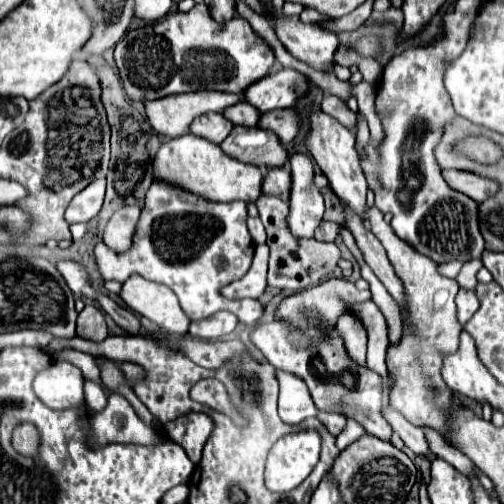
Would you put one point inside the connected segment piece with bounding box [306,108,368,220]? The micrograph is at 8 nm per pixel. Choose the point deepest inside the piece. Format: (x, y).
(332, 145)

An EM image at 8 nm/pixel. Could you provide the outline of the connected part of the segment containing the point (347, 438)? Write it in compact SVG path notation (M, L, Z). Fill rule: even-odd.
M348 420L348 424L346 424L346 428L338 434L338 438L336 438L336 446L338 446L338 450L342 450L342 448L348 448L352 442L356 442L360 436L364 436L366 432L364 432L364 426L360 426L356 420Z

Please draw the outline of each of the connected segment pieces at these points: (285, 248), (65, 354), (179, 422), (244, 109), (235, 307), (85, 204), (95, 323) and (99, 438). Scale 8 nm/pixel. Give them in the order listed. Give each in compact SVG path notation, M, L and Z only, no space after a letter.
M262 194L256 200L260 220L266 228L268 234L268 248L270 248L270 268L268 268L268 288L278 288L278 290L290 290L290 292L300 292L306 290L308 286L316 286L322 282L330 272L336 270L338 262L342 260L340 248L334 242L318 242L318 240L300 240L292 236L288 228L288 202L282 202L276 196Z
M64 349L56 355L56 358L58 360L66 360L73 363L75 366L80 368L86 379L89 379L104 388L104 384L100 377L100 370L92 355L74 349Z
M190 412L164 424L164 434L172 442L180 444L194 464L200 462L202 448L212 430L214 430L214 420L204 412Z
M246 100L234 104L232 108L224 110L224 116L228 120L232 120L234 124L242 124L242 126L256 126L260 122L262 112L256 112L256 108L252 108L252 104L248 104Z
M154 180L146 192L142 216L134 234L134 246L126 254L116 254L104 244L98 244L94 252L96 262L104 280L126 282L130 274L140 274L146 280L166 284L174 290L180 308L190 320L214 316L216 324L218 316L228 316L230 322L236 322L228 334L234 331L238 320L244 326L254 328L264 314L264 306L258 300L228 300L220 292L226 284L242 278L250 268L254 242L246 220L246 202L212 202L174 184Z
M102 180L88 184L82 192L78 192L70 206L66 208L66 222L90 222L102 208Z
M86 304L84 310L78 314L76 332L80 338L86 338L86 340L94 340L94 342L104 340L108 336L104 314L94 304Z
M110 392L108 406L102 414L94 416L90 422L88 446L102 448L108 444L150 444L158 446L164 438L158 430L146 426L130 406L130 402L118 394Z

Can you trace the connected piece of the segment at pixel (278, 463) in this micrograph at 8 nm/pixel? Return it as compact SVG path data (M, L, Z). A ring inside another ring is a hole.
M300 430L280 438L266 462L266 487L279 493L293 490L314 470L320 460L322 436L314 430Z

